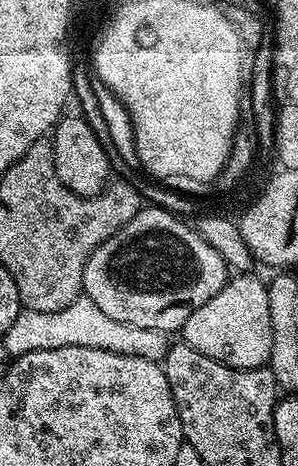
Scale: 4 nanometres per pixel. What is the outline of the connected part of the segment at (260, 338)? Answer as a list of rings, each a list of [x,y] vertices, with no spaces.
[[[257,274],[234,275],[211,298],[211,302],[203,302],[191,318],[181,327],[180,335],[184,343],[190,344],[199,354],[207,354],[207,358],[215,358],[215,362],[223,362],[232,368],[263,368],[269,363],[271,354],[271,313],[267,307],[267,284],[260,280]]]

